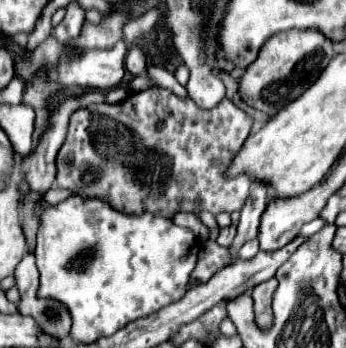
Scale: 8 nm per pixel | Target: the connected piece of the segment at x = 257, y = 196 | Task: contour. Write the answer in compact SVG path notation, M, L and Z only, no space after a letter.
M253 183L251 185L251 195L249 195L247 203L241 209L241 219L239 219L239 225L237 225L237 235L235 235L233 243L229 245L231 263L239 257L239 249L243 247L243 243L247 243L247 241L257 237L259 217L265 211L267 201L269 201L267 187L263 187L263 183Z

